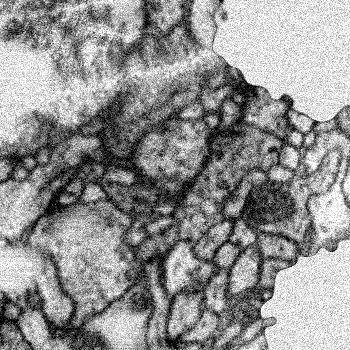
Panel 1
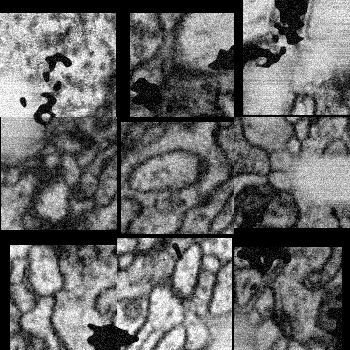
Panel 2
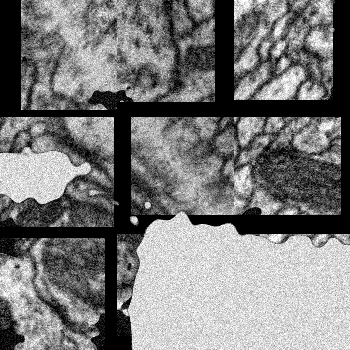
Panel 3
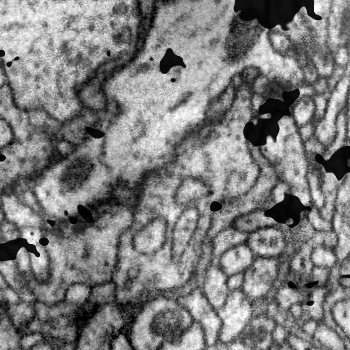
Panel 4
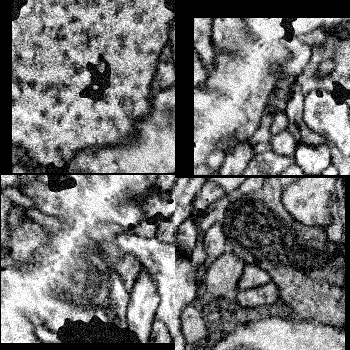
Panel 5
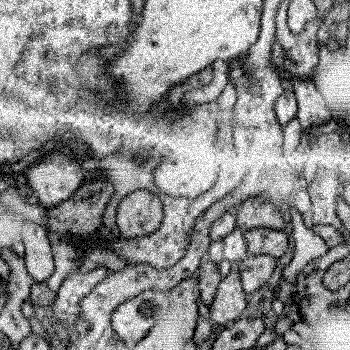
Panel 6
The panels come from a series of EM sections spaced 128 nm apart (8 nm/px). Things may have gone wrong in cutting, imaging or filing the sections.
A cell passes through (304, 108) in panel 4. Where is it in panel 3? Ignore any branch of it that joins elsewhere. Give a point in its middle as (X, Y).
(309, 93)

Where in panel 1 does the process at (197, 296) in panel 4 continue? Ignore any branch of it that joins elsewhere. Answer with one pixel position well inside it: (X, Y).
(206, 328)

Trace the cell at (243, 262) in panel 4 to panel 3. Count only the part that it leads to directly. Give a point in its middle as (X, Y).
(242, 180)

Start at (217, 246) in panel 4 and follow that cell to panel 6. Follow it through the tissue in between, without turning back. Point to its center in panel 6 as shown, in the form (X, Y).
(227, 224)

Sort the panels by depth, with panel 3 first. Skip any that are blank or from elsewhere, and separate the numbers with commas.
3, 5, 1, 2, 6, 4

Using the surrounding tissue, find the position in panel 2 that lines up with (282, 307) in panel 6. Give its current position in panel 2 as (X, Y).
(264, 318)

